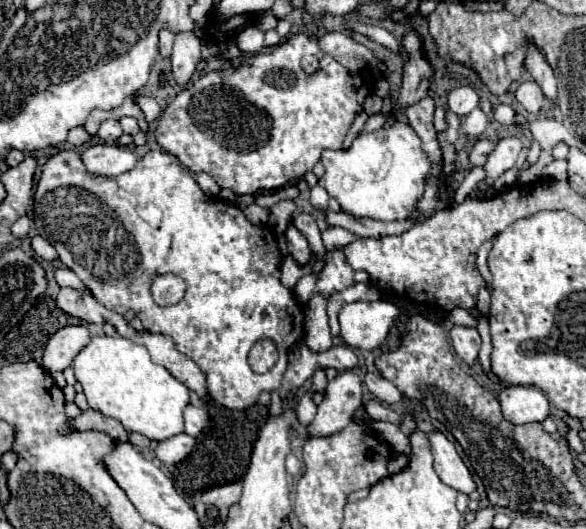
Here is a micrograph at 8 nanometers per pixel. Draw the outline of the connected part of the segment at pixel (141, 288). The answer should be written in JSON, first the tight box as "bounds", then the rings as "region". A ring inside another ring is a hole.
{"bounds":[35,151,305,409],"region":[[[61,151],[57,155],[53,155],[45,167],[43,167],[43,173],[41,173],[41,179],[37,183],[37,189],[35,189],[35,229],[41,237],[45,237],[55,249],[57,249],[57,255],[61,259],[63,265],[67,265],[81,281],[83,285],[91,291],[91,295],[101,303],[105,305],[107,309],[113,309],[117,313],[127,313],[127,311],[135,311],[135,315],[143,321],[145,329],[149,329],[151,333],[165,333],[165,335],[171,335],[177,349],[185,355],[189,355],[193,361],[197,361],[197,365],[207,373],[207,385],[209,385],[209,393],[213,395],[213,399],[217,403],[223,403],[223,407],[227,409],[247,409],[251,405],[257,403],[259,399],[259,393],[261,391],[277,391],[281,387],[281,379],[283,379],[283,373],[287,369],[287,355],[289,355],[289,347],[299,341],[303,337],[303,321],[305,321],[305,315],[303,315],[303,309],[301,305],[297,303],[295,295],[293,295],[293,289],[287,289],[283,283],[281,283],[281,263],[283,263],[283,253],[279,249],[279,243],[275,239],[275,235],[265,227],[255,227],[253,223],[247,221],[247,217],[243,215],[243,211],[237,207],[237,205],[231,205],[219,197],[207,197],[201,187],[197,185],[193,173],[189,169],[185,169],[173,155],[169,155],[167,151],[147,151],[141,161],[137,161],[137,165],[119,175],[119,177],[99,177],[99,175],[91,175],[85,165],[81,163],[81,157],[77,151]],[[165,273],[173,273],[173,275],[179,275],[181,279],[185,279],[187,283],[187,291],[189,291],[189,305],[171,305],[171,307],[163,307],[163,311],[155,305],[153,297],[151,297],[151,283],[157,275],[165,275]],[[259,339],[273,339],[277,343],[277,349],[279,349],[279,359],[275,363],[275,367],[271,371],[267,371],[265,375],[257,375],[249,369],[247,365],[247,353],[249,349],[255,345],[255,341]]]}

